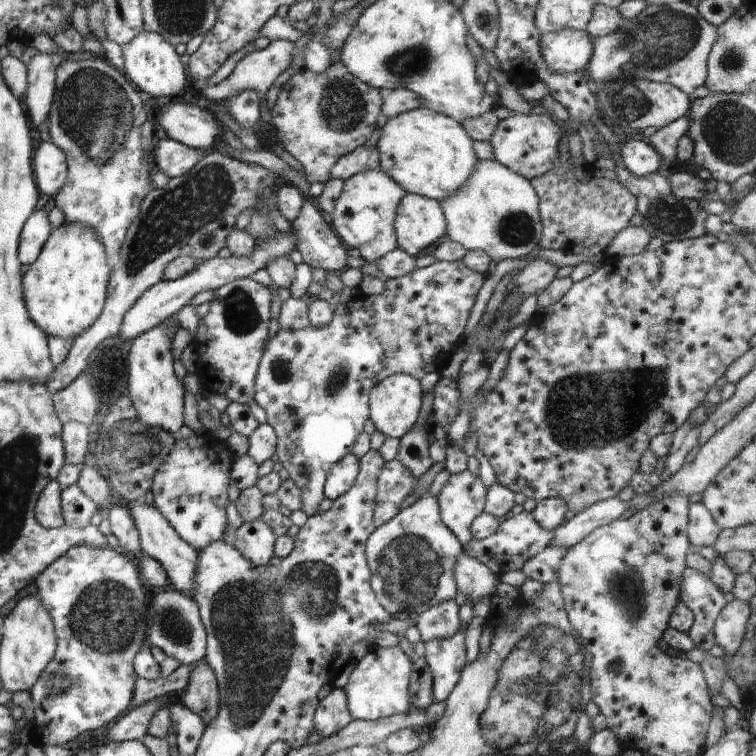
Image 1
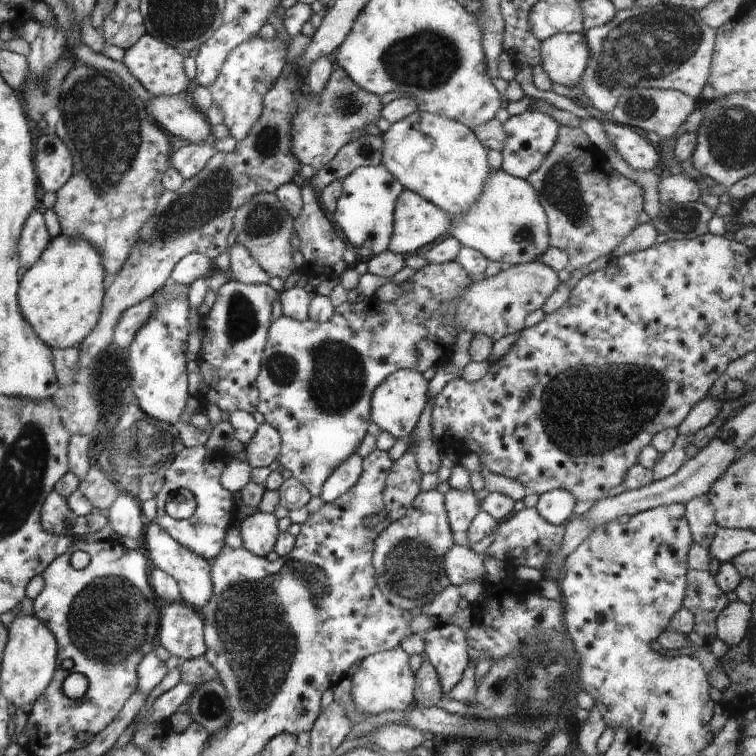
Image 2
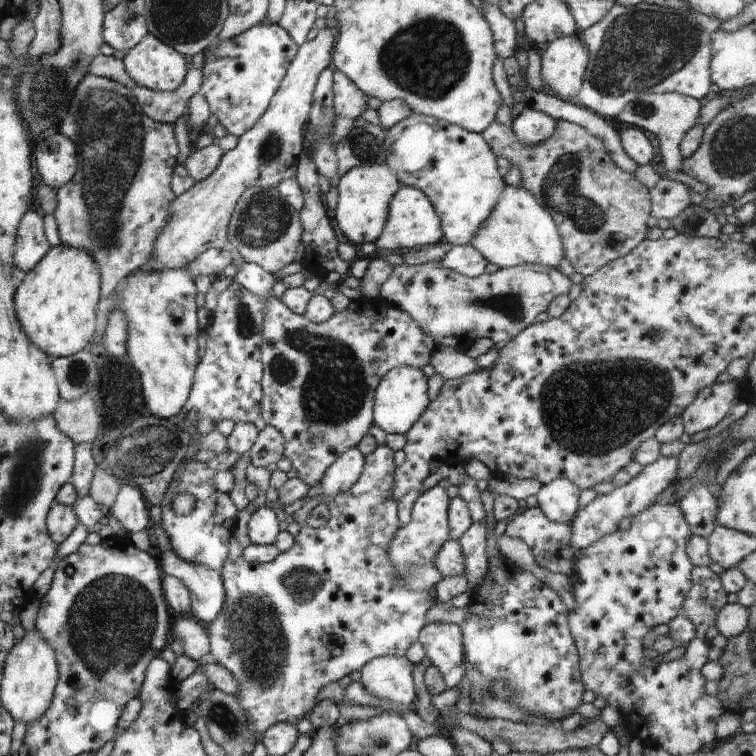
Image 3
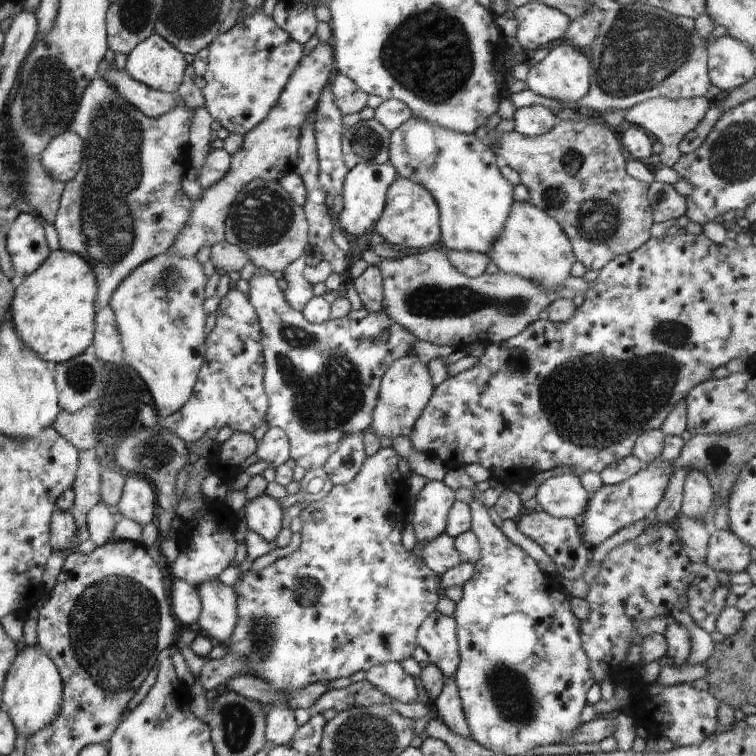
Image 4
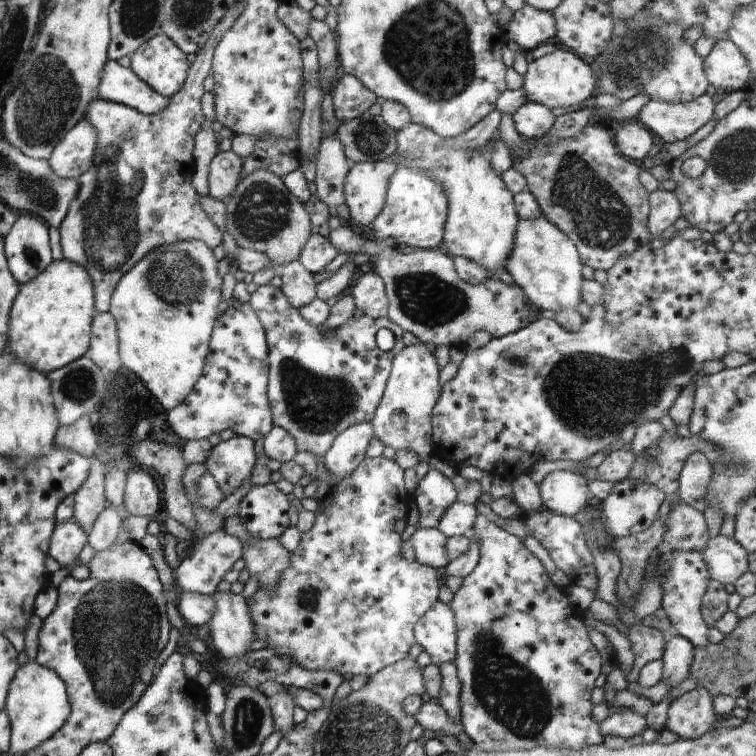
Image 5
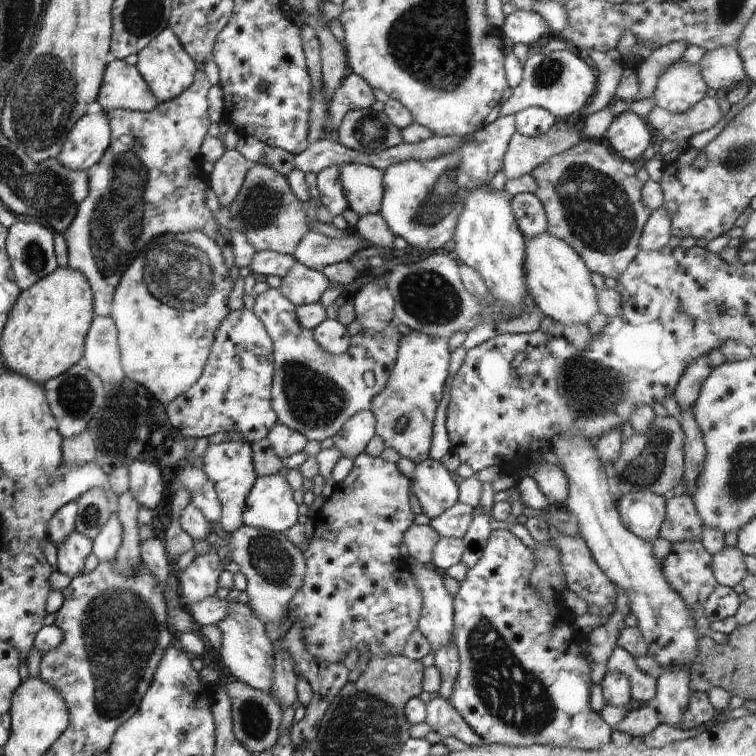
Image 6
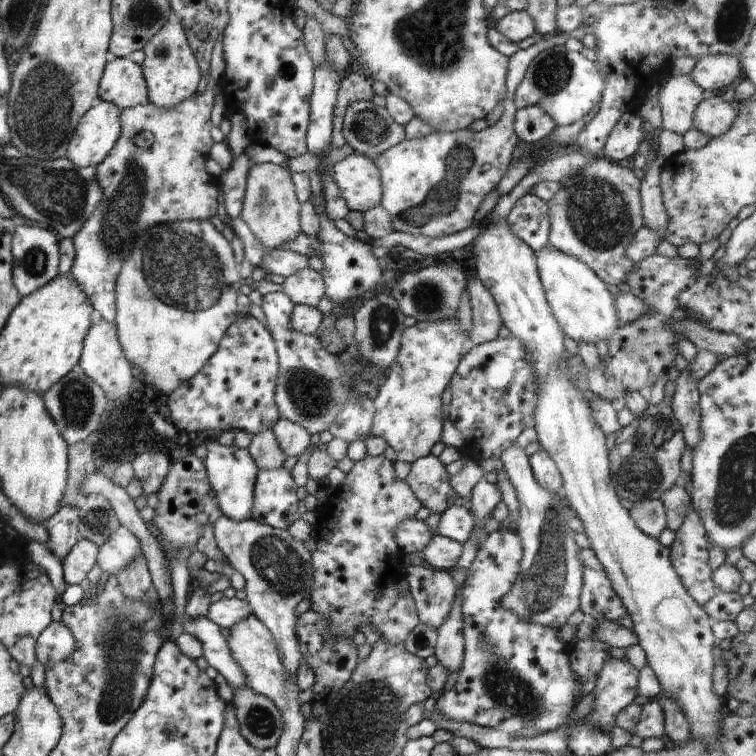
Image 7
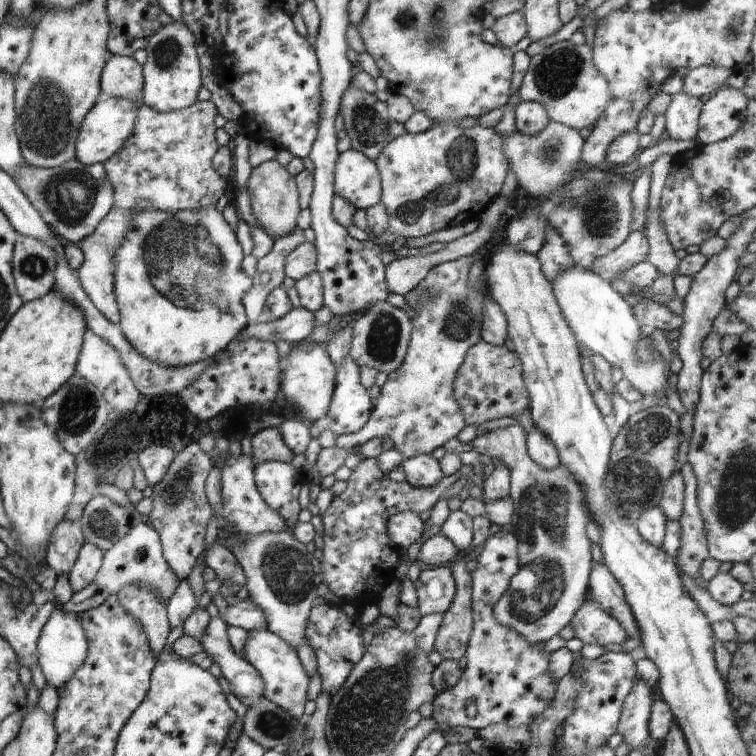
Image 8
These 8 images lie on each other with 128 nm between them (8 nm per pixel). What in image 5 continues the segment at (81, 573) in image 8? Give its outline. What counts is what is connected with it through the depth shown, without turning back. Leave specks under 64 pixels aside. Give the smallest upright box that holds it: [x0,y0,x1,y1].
[48,519,87,568]

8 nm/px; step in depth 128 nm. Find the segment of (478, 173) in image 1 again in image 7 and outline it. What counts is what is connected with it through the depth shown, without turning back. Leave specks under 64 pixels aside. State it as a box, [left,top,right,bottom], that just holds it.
[534,244,621,345]

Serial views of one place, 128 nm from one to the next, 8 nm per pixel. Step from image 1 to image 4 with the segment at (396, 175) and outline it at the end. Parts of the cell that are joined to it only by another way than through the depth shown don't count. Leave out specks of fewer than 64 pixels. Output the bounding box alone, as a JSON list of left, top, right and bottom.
[389,117,515,255]

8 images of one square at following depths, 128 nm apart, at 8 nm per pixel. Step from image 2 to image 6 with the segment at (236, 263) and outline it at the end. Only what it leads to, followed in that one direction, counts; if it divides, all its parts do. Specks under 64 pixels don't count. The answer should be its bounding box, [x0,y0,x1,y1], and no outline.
[252,288,400,443]

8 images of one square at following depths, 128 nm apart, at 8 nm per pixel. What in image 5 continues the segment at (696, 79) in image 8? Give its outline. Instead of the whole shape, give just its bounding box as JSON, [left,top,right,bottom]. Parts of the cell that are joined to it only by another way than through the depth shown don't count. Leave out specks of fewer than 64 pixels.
[703,38,753,94]

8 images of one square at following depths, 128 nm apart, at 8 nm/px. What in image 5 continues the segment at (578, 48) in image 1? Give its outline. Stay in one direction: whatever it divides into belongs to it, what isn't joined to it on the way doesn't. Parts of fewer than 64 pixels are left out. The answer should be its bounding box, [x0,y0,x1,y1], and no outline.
[522,49,596,110]

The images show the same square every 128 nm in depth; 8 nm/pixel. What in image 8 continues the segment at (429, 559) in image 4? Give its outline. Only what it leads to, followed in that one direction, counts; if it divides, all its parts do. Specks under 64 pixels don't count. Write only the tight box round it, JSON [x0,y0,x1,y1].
[385,511,425,550]

